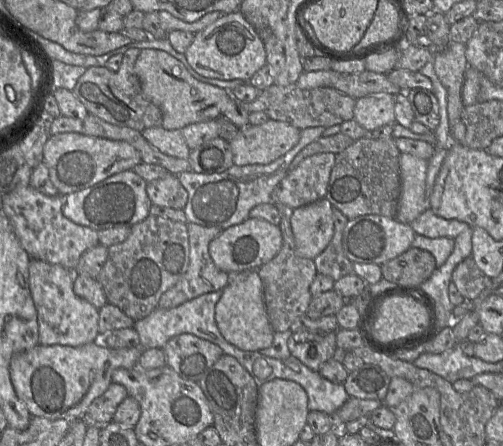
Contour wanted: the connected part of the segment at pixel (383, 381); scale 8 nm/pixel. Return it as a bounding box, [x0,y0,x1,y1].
[343,364,391,402]

